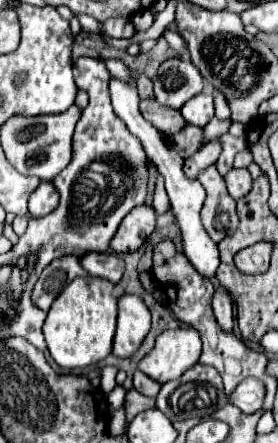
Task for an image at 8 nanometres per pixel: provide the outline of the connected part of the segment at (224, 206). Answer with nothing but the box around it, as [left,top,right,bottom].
[198,166,238,242]

